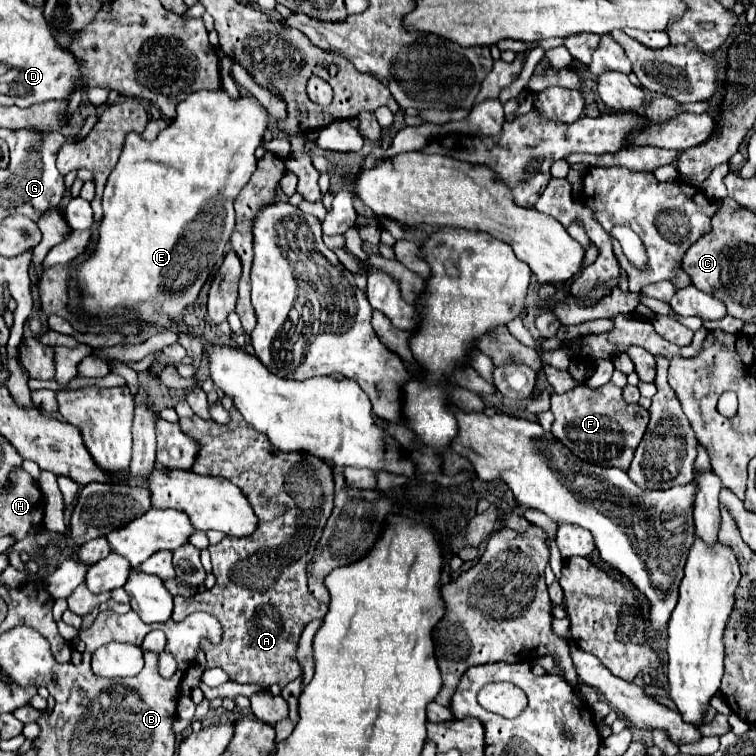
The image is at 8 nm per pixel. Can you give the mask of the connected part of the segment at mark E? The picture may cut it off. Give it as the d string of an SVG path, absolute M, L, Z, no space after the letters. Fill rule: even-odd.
M221 89L221 91L197 91L191 93L185 101L181 101L177 105L177 117L175 121L159 133L159 137L155 141L145 141L141 135L137 133L129 133L125 139L125 147L123 153L119 157L119 163L115 165L115 169L111 171L107 185L105 185L105 193L103 193L103 221L99 223L99 241L95 245L95 251L78 264L75 275L81 276L80 287L82 293L91 295L95 299L95 307L93 313L101 319L109 319L109 317L121 317L125 321L139 321L141 325L151 325L151 327L161 327L161 329L175 329L177 323L181 321L185 309L195 303L195 299L199 297L201 287L205 285L205 281L209 279L209 273L213 271L215 263L219 259L223 259L223 255L229 249L229 239L231 233L235 231L235 209L233 209L233 201L239 195L239 191L243 189L243 185L249 181L249 177L253 175L255 167L257 167L257 159L255 159L255 149L259 147L261 139L263 139L263 131L267 127L267 113L263 111L263 105L259 105L255 99L249 97L241 97L239 101L231 101L229 95Z

